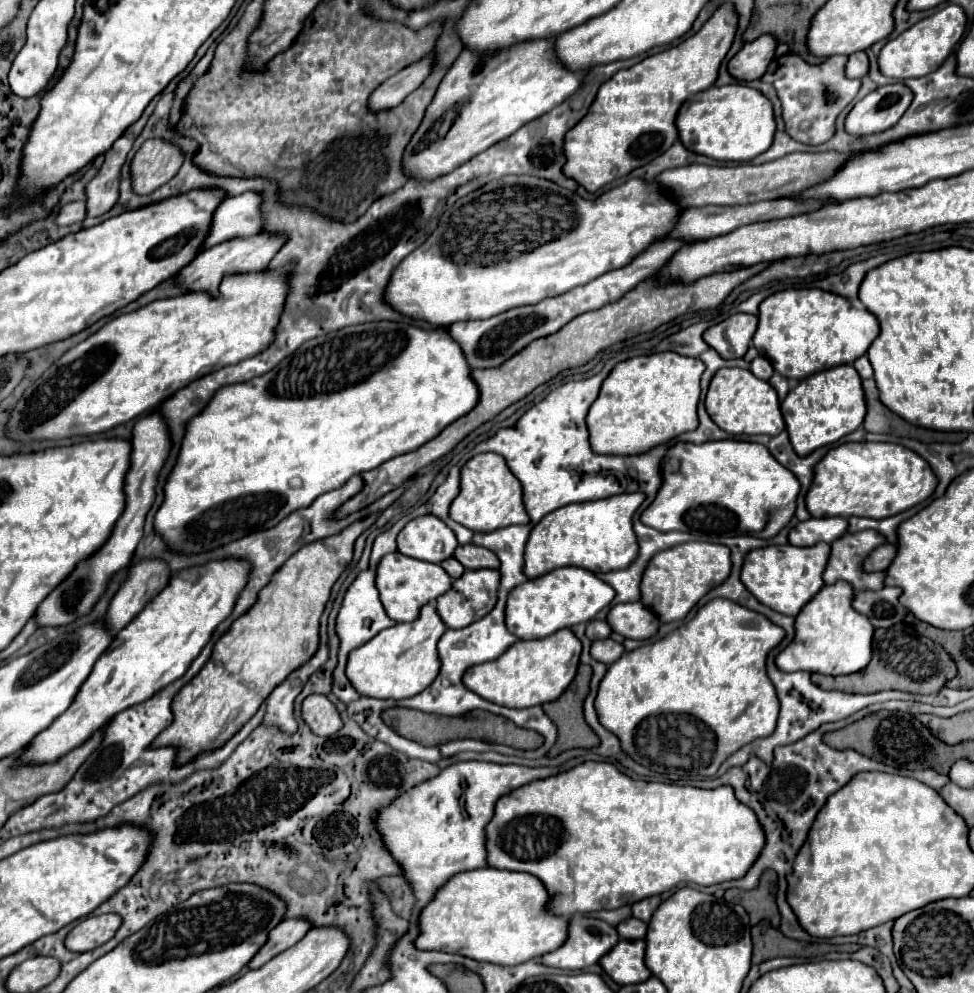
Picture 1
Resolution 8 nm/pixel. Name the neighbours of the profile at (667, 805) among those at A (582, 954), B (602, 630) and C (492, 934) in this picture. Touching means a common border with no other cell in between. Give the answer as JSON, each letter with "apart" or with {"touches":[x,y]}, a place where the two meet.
{"A":{"touches":[577,913]},"B":"apart","C":{"touches":[540,881]}}

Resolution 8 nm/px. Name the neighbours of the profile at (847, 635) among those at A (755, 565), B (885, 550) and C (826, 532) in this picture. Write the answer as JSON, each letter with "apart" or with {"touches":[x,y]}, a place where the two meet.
{"A":{"touches":[810,601]},"B":"apart","C":"apart"}

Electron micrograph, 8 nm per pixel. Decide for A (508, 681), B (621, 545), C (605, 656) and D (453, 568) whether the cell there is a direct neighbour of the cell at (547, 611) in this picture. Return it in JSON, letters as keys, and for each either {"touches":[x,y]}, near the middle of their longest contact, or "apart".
{"A":{"touches":[545,637]},"B":{"touches":[561,567]},"C":"apart","D":"apart"}

